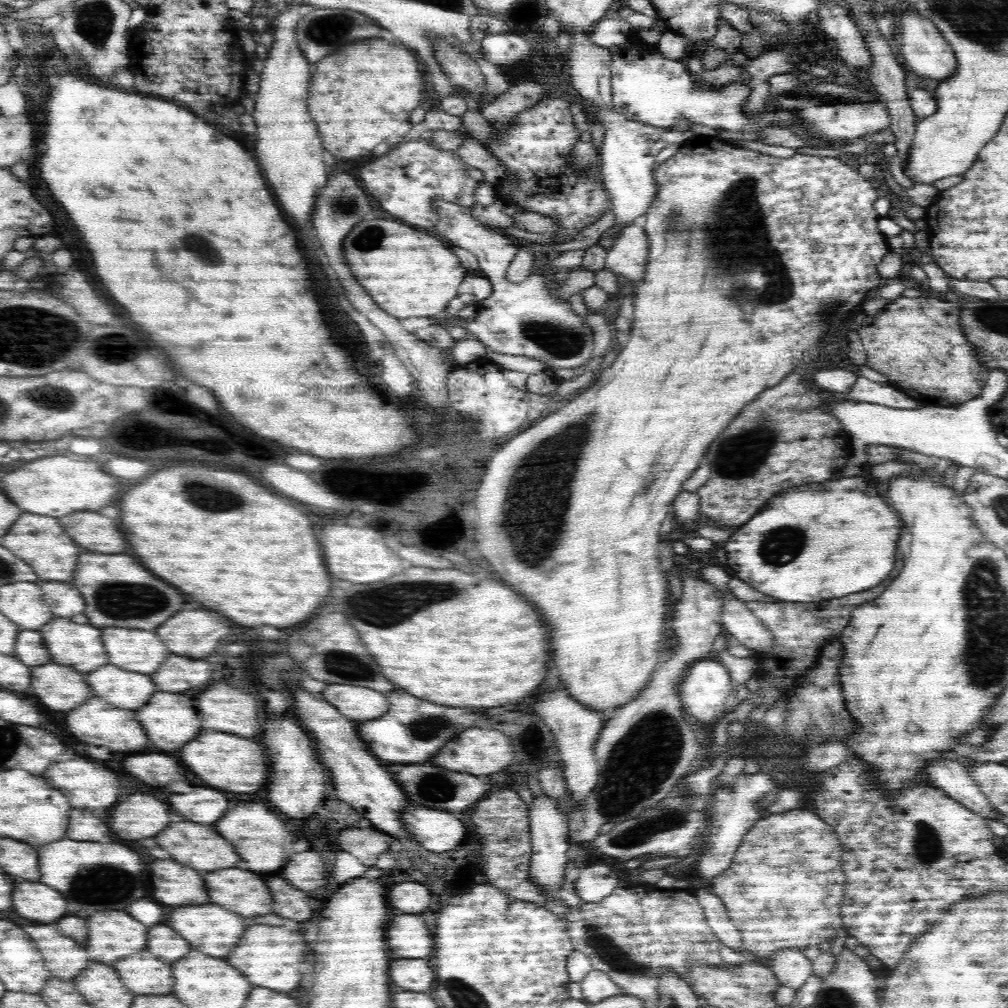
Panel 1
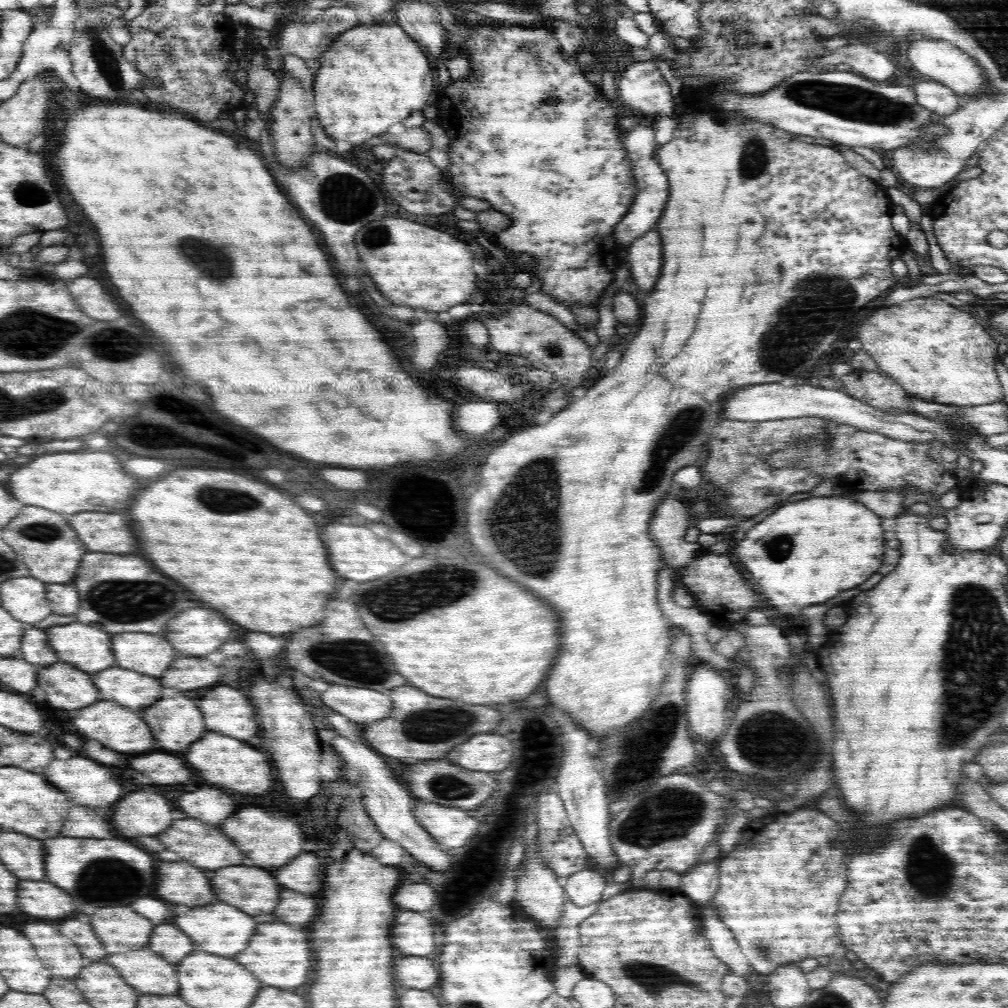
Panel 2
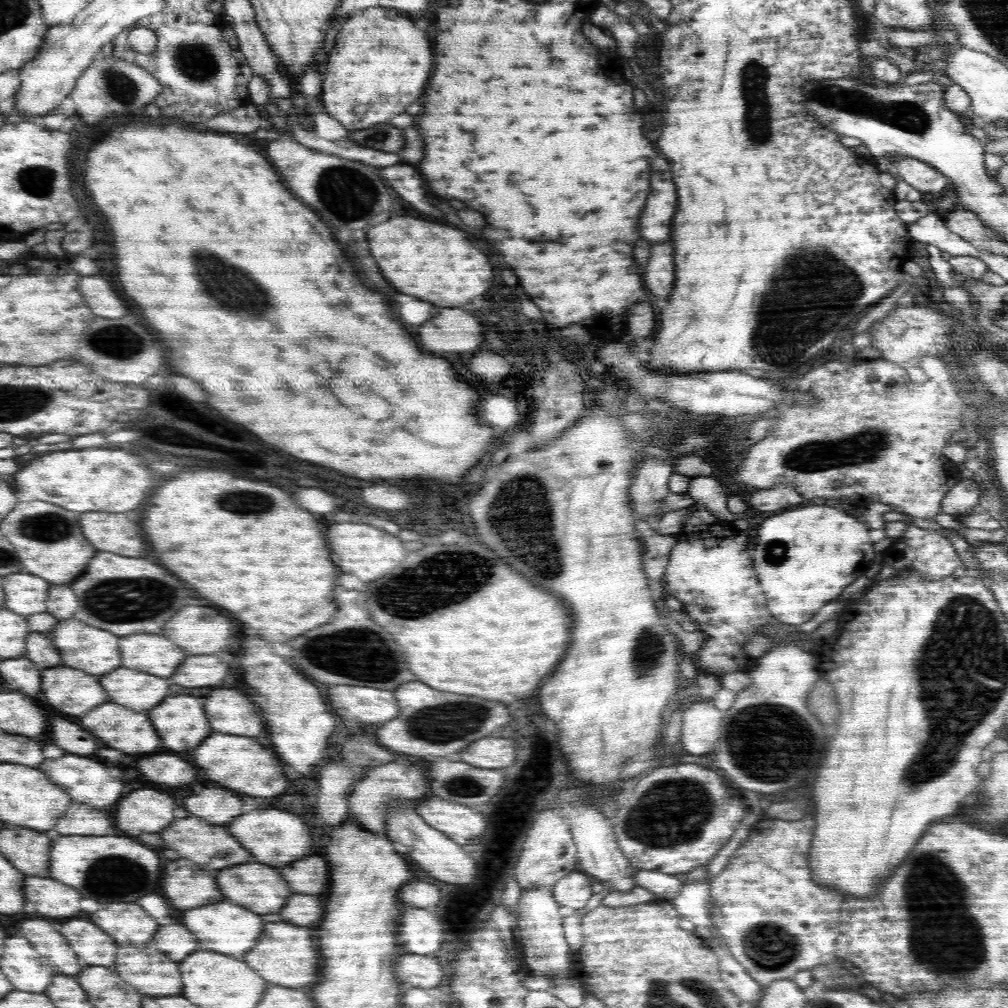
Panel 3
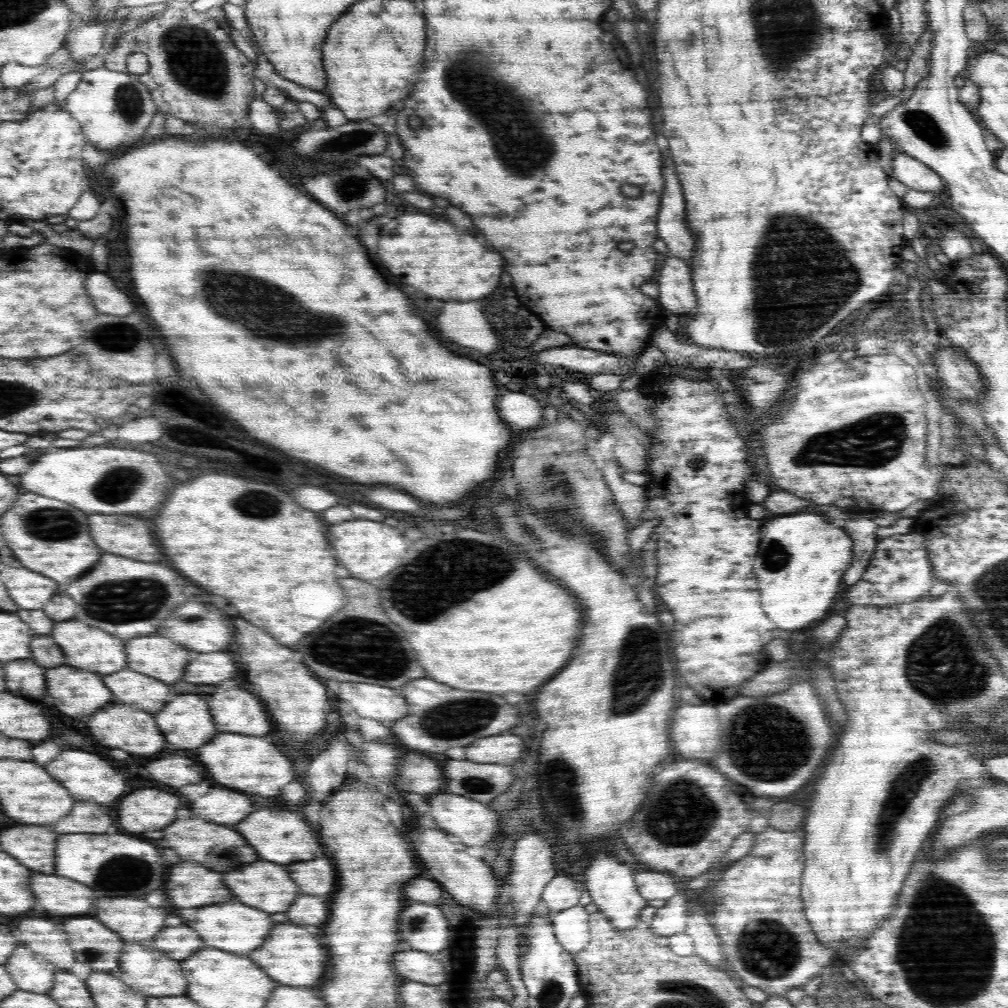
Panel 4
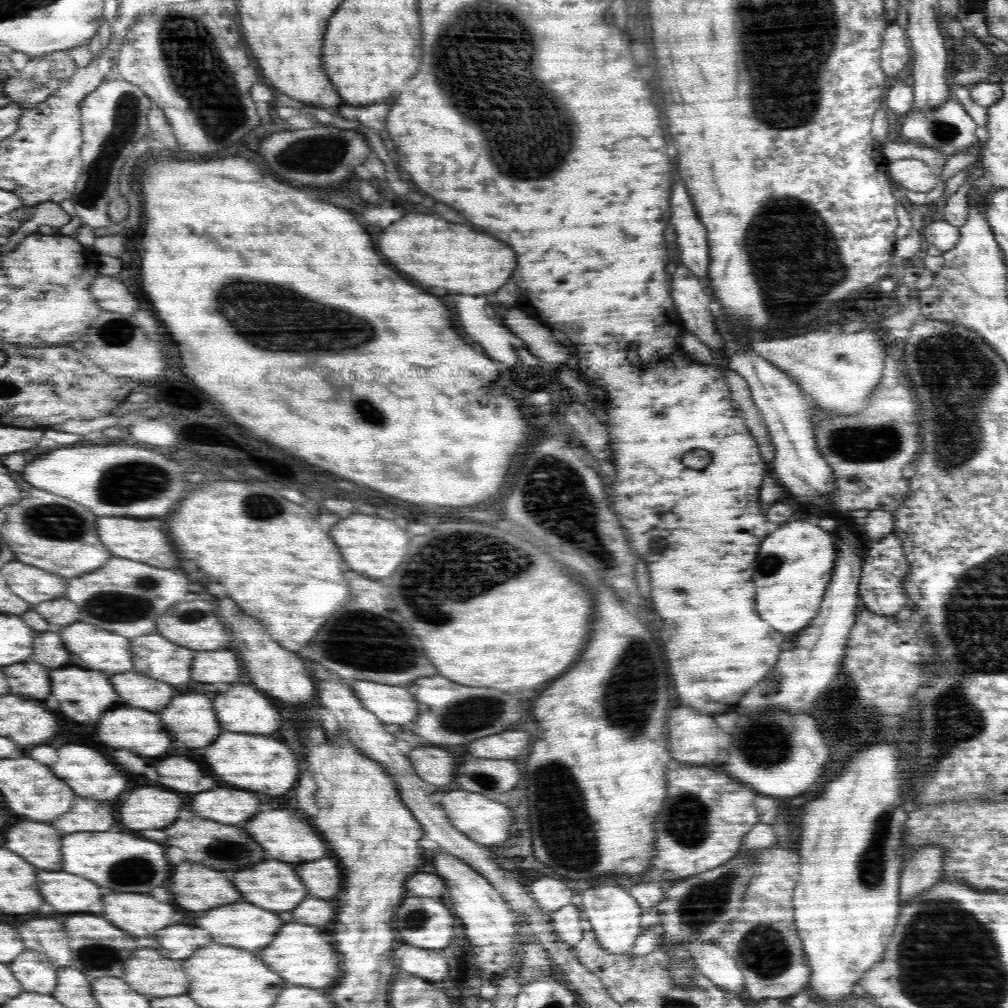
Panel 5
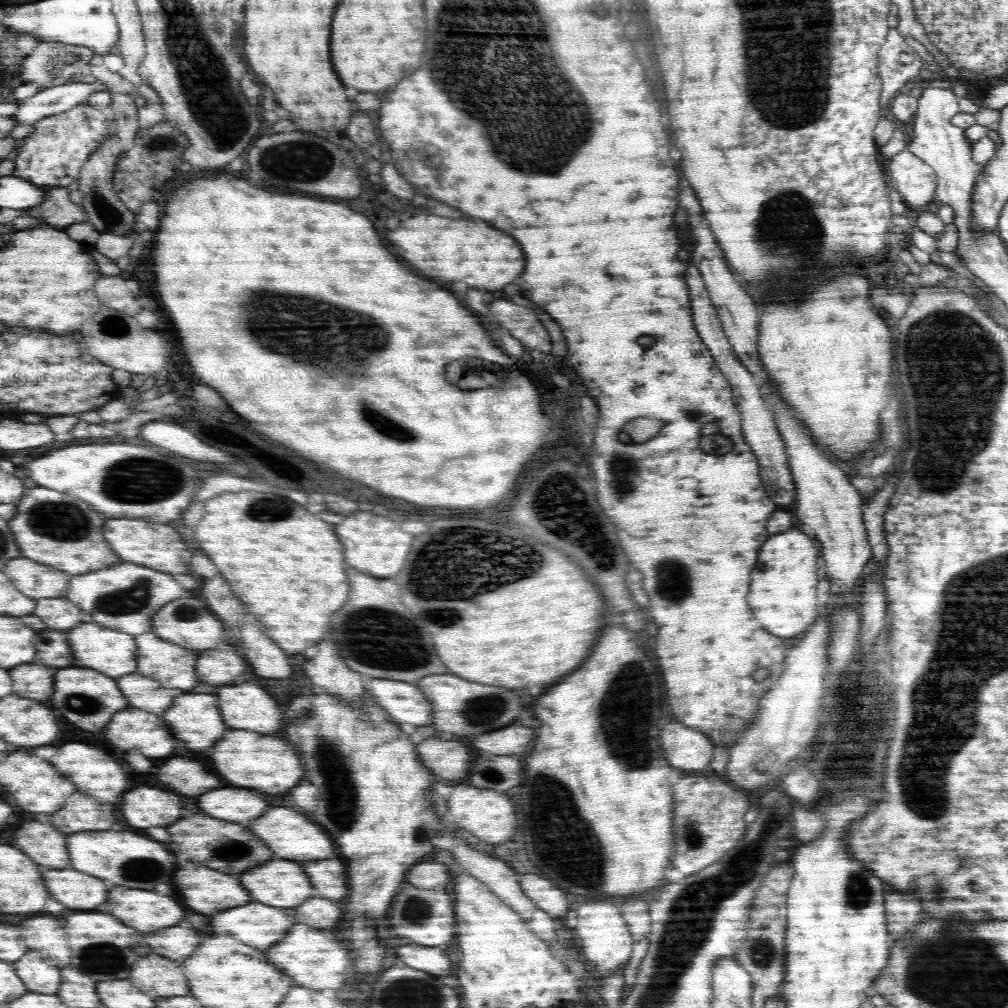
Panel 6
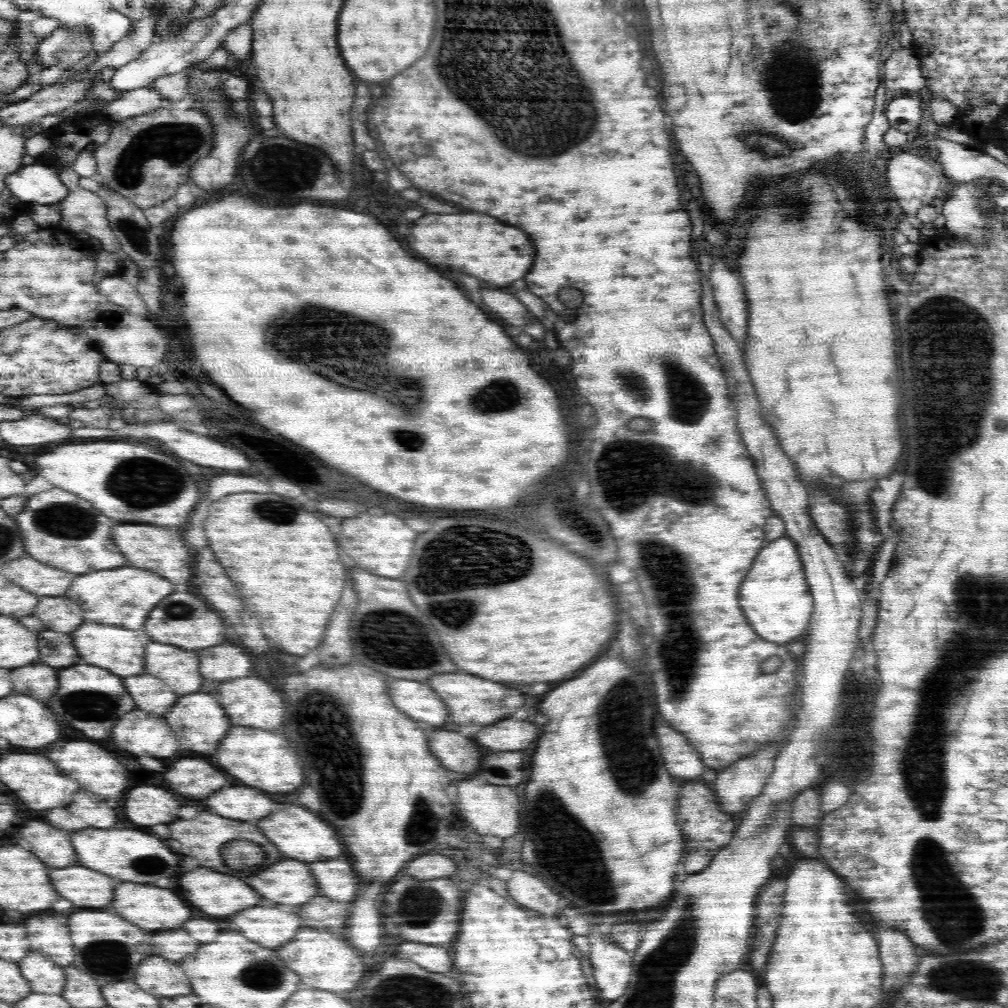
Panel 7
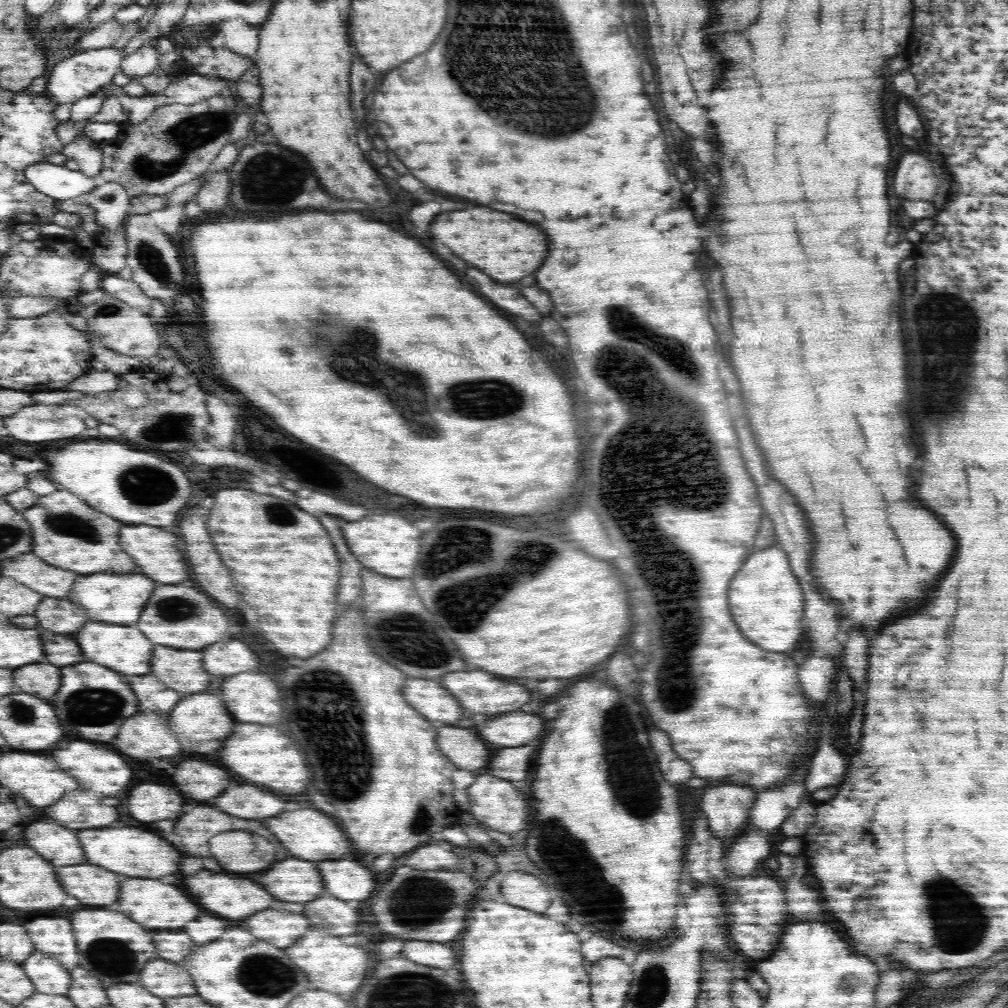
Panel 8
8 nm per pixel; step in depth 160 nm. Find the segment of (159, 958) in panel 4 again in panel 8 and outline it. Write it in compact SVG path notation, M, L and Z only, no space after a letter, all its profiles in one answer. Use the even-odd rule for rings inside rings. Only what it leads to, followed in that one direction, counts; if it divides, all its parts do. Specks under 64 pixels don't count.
M150 960L140 972L140 984L160 998L196 994L190 974L168 960Z

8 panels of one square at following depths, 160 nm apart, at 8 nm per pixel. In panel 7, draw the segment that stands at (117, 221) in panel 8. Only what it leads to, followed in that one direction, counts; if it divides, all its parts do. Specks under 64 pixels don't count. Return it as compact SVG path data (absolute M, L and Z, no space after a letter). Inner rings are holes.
M72 165L62 166L58 170L60 180L68 188L69 194L64 201L60 201L61 218L59 226L66 231L72 231L74 234L87 232L98 247L104 251L121 251L121 244L113 235L112 229L108 225L106 218L106 201L100 193L90 192L80 188L80 177L73 169Z

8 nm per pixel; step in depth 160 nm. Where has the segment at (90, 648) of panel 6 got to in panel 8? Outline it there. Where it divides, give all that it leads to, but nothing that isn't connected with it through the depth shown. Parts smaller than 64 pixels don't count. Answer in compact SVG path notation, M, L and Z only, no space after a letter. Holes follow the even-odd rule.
M86 622L80 630L74 632L74 640L80 644L84 660L98 662L102 666L112 668L114 672L122 674L150 674L150 660L154 644L136 628L122 626L122 624L100 624L100 622Z

